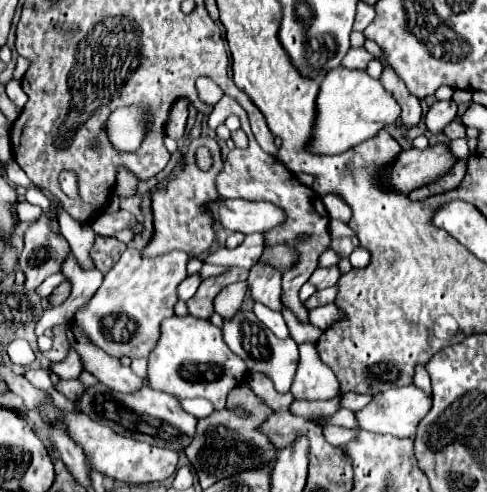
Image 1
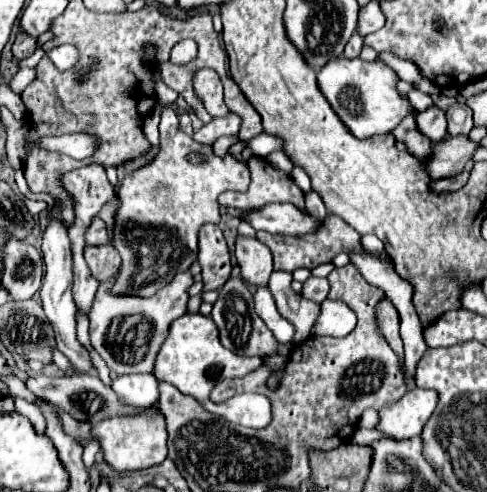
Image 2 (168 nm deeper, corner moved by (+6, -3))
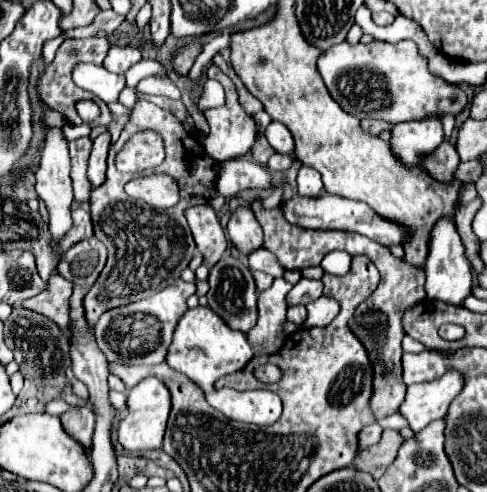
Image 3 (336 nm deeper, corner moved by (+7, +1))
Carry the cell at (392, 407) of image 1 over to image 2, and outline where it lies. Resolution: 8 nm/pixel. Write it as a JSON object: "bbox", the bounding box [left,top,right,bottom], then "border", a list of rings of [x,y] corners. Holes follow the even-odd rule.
{"bbox":[378,388,438,440],"border":[[[412,388],[394,406],[380,412],[378,430],[390,434],[394,440],[404,440],[422,434],[434,406],[438,404],[436,390]]]}

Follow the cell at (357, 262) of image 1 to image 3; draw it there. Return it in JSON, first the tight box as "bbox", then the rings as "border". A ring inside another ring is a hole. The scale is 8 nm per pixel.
{"bbox":[321,250,351,274],"border":[[[341,250],[329,252],[321,262],[321,268],[329,274],[347,274],[349,266],[351,266],[351,256]]]}

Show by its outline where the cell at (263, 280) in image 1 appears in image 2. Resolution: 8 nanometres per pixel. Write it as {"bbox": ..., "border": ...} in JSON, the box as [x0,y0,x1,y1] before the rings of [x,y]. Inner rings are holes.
{"bbox":[236,236,272,286],"border":[[[236,236],[236,260],[242,268],[242,278],[254,286],[266,286],[272,274],[272,254],[256,236]]]}

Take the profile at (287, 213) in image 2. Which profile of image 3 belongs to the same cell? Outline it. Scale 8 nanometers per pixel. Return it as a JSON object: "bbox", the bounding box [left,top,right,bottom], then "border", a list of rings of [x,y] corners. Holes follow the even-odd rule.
{"bbox":[281,194,405,244],"border":[[[295,194],[291,200],[281,202],[281,210],[283,216],[289,224],[299,226],[299,228],[309,228],[309,230],[343,230],[343,232],[357,232],[363,234],[379,244],[401,244],[405,238],[405,232],[401,232],[399,226],[393,226],[391,222],[385,222],[383,218],[377,218],[377,214],[373,214],[373,210],[369,206],[365,206],[363,202],[355,202],[355,200],[345,200],[341,196],[333,196],[333,194],[323,194],[319,198],[309,198],[309,196],[299,196]]]}

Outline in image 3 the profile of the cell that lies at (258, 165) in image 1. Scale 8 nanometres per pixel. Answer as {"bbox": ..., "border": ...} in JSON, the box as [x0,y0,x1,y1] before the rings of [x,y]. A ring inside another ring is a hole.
{"bbox":[217,160,271,198],"border":[[[233,160],[225,166],[225,174],[217,178],[217,190],[227,198],[237,196],[243,190],[267,190],[271,188],[271,172],[257,162]]]}

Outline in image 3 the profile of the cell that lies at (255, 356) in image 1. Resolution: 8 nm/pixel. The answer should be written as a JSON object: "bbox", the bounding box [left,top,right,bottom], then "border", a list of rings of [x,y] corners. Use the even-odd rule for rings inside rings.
{"bbox":[207,256,257,334],"border":[[[235,256],[221,258],[221,262],[217,262],[217,266],[213,266],[209,272],[209,286],[211,286],[207,292],[209,308],[217,312],[231,330],[247,334],[257,324],[257,290],[245,260]]]}

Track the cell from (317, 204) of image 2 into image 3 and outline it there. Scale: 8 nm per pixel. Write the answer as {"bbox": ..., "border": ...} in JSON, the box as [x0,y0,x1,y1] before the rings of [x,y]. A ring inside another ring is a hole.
{"bbox":[297,166,323,194],"border":[[[301,166],[297,176],[297,186],[299,186],[299,194],[321,194],[323,192],[321,174],[309,166]]]}

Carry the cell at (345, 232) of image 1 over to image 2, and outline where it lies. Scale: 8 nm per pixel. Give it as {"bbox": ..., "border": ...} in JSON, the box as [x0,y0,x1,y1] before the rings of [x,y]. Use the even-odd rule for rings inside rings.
{"bbox":[361,234,384,251],"border":[[[368,234],[361,238],[362,247],[367,251],[383,251],[384,243],[374,234]]]}

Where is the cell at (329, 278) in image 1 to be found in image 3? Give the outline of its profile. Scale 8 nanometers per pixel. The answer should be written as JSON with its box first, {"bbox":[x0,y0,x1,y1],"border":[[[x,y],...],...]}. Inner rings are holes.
{"bbox":[289,278,323,306],"border":[[[301,278],[293,290],[289,292],[289,306],[293,304],[309,304],[313,300],[317,300],[323,292],[323,282],[321,280],[309,280],[309,278]]]}

